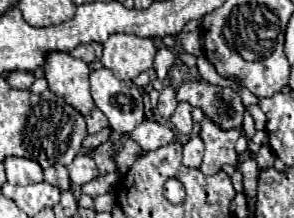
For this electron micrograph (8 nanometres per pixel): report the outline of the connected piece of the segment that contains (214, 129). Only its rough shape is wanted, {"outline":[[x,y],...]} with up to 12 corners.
{"outline":[[201,122],[205,156],[201,172],[215,174],[237,164],[235,138],[241,130],[221,130]]}

